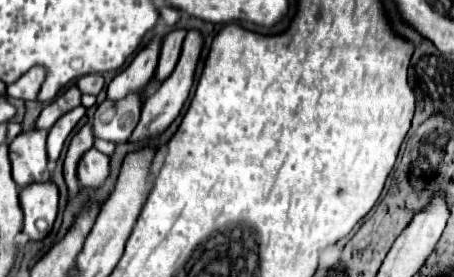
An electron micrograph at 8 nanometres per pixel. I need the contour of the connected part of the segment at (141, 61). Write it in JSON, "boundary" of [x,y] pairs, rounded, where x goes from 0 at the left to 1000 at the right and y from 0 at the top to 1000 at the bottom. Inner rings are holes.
{"boundary":[[[337,130],[333,152],[315,181],[302,188],[289,231],[244,289],[236,318],[236,354],[267,361],[293,325],[311,332],[324,310],[328,282],[341,267],[350,181],[355,181],[355,130]]]}

